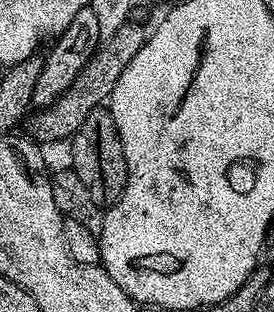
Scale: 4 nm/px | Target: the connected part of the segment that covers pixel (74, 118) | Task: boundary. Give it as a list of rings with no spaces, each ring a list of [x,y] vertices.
[[[135,19],[128,21],[121,27],[121,31],[117,31],[117,35],[106,38],[100,44],[89,59],[89,63],[85,63],[81,75],[77,75],[77,79],[73,79],[73,87],[69,87],[69,91],[65,91],[65,95],[61,95],[61,99],[57,99],[49,107],[30,114],[30,140],[36,143],[63,140],[66,142],[68,139],[74,138],[81,123],[85,123],[85,119],[89,119],[89,115],[93,115],[95,109],[106,106],[110,102],[113,87],[117,87],[117,79],[121,79],[121,74],[124,73],[125,67],[129,67],[133,55],[137,55],[137,51],[141,51],[141,47],[148,39],[148,30],[143,30],[137,21]]]

